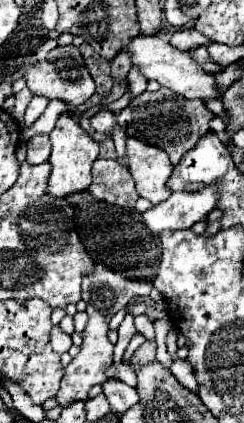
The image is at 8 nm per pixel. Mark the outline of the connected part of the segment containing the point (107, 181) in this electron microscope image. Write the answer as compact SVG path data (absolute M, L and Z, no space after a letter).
M98 158L92 166L92 184L88 192L116 206L134 206L138 200L135 182L129 170L116 160Z

